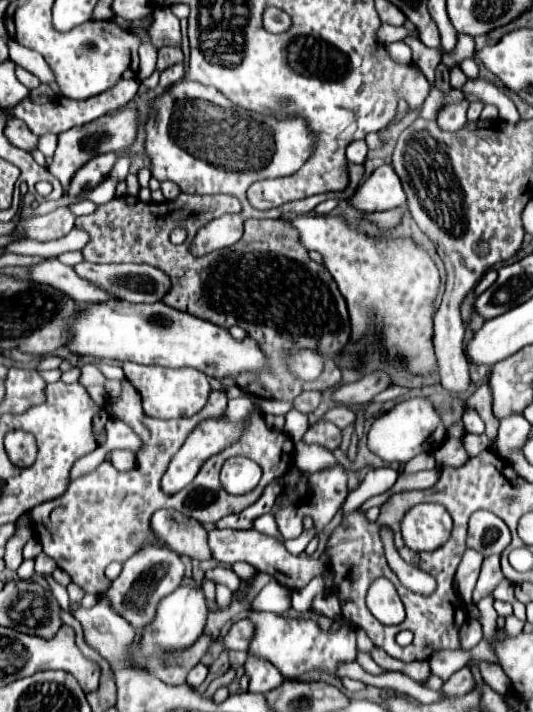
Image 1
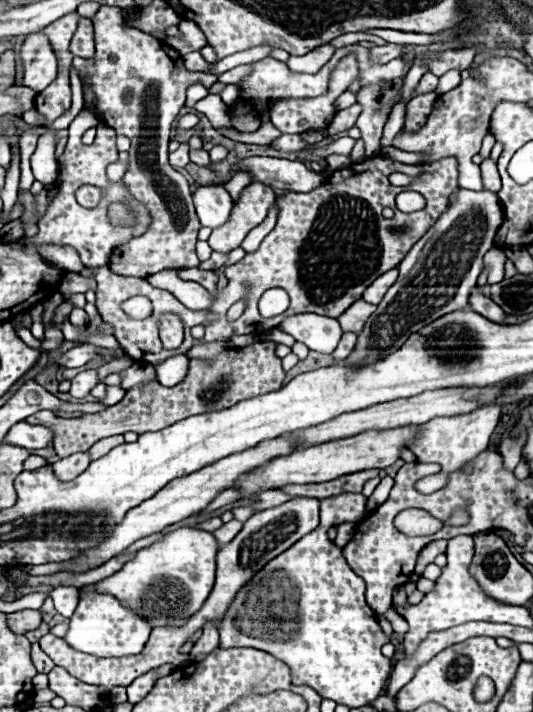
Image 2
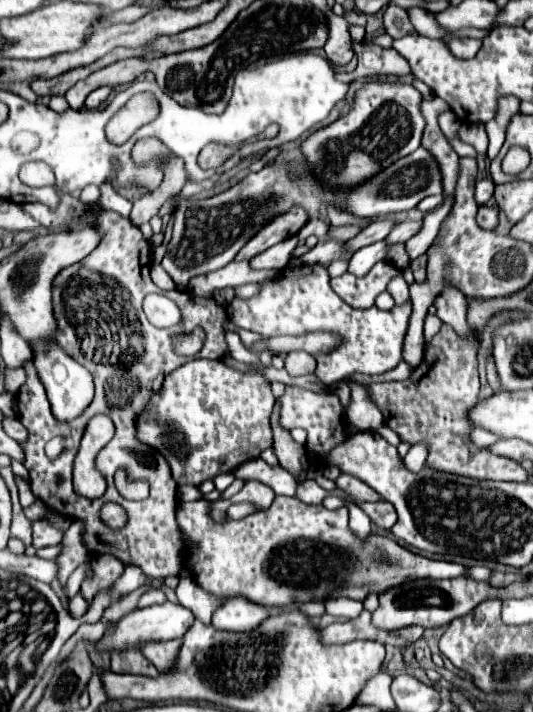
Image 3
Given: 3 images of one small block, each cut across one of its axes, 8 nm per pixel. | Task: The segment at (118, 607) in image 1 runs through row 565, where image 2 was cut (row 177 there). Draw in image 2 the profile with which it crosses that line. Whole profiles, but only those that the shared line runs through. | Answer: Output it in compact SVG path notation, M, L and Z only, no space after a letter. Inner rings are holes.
M104 4L92 22L96 42L94 60L74 58L74 68L80 76L88 76L88 84L96 96L104 124L132 140L128 150L130 166L124 182L128 184L132 196L144 202L152 214L150 228L142 236L132 238L128 244L114 248L108 266L118 276L134 278L146 278L170 268L196 268L200 260L194 254L194 244L200 222L192 206L192 194L186 178L168 164L168 142L172 122L184 106L188 86L200 82L210 88L218 82L218 74L186 70L174 48L154 36L136 32L136 28L132 30L124 26L120 8Z

